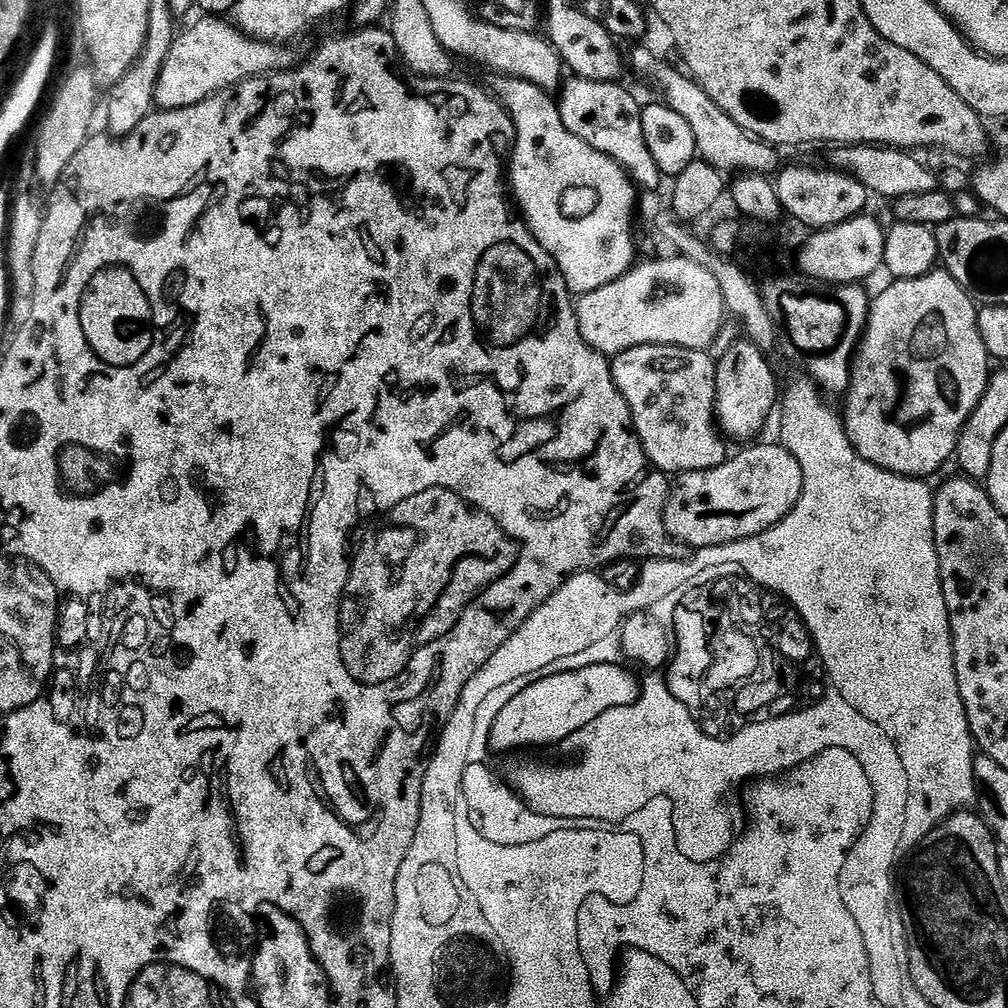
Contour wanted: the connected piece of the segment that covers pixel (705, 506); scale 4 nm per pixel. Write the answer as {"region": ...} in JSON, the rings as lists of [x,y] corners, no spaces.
{"region":[[[779,442],[760,443],[745,447],[748,449],[737,456],[735,453],[722,466],[701,472],[685,472],[677,479],[680,480],[677,484],[675,481],[668,498],[668,507],[664,510],[664,525],[668,535],[677,544],[686,544],[693,550],[699,550],[754,538],[783,522],[786,514],[794,510],[798,498],[804,492],[802,466],[798,466],[798,458],[794,458],[794,454],[790,454]]]}

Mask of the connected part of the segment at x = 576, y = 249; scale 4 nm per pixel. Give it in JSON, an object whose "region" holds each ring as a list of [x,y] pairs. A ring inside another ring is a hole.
{"region":[[[501,75],[497,80],[500,81],[494,89],[495,95],[516,128],[516,142],[510,153],[510,192],[518,208],[520,203],[519,211],[527,231],[554,258],[562,278],[566,278],[569,293],[593,292],[622,278],[638,260],[636,240],[632,237],[637,185],[621,164],[594,150],[594,146],[582,142],[582,138],[562,126],[560,105],[549,93],[517,76]]]}

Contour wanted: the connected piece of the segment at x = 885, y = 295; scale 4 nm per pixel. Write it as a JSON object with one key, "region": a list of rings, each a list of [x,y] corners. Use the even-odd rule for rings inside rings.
{"region":[[[933,270],[927,272],[922,278],[893,279],[891,283],[889,288],[882,289],[877,296],[875,293],[868,310],[868,325],[864,327],[864,334],[860,338],[860,346],[856,350],[856,355],[852,357],[852,377],[848,383],[846,399],[843,401],[845,402],[844,408],[842,407],[844,432],[850,438],[854,450],[859,456],[866,458],[866,462],[874,462],[874,466],[899,476],[929,478],[928,476],[934,475],[947,460],[951,461],[955,457],[956,443],[962,426],[966,426],[970,414],[974,414],[974,406],[978,406],[988,385],[990,357],[986,350],[986,342],[982,342],[982,334],[978,330],[978,304],[948,271]]]}

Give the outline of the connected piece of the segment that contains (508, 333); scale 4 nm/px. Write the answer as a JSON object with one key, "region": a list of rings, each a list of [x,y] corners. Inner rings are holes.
{"region":[[[495,240],[480,251],[479,258],[474,258],[472,288],[466,290],[466,318],[472,320],[474,342],[480,344],[484,352],[502,352],[524,334],[530,320],[548,320],[548,314],[532,314],[534,302],[548,300],[549,296],[538,296],[534,268],[516,246],[518,242],[520,240]]]}

